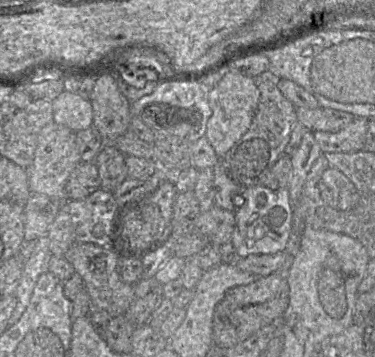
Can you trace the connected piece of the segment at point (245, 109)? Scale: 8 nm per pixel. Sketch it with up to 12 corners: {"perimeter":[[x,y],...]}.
{"perimeter":[[224,71],[209,92],[206,138],[219,158],[247,132],[255,78]]}

